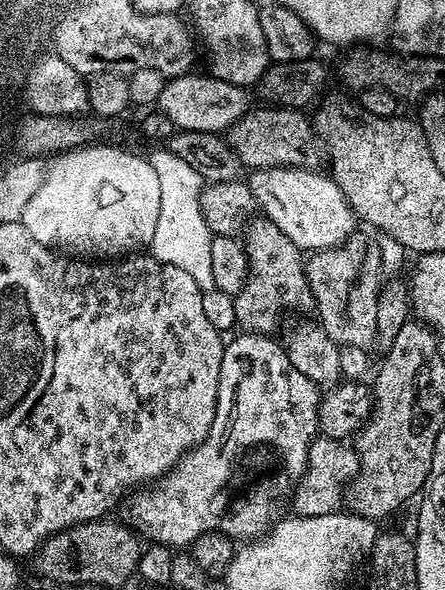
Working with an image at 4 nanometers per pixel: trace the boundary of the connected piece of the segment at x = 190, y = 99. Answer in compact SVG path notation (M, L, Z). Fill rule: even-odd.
M190 72L180 74L178 78L168 79L163 92L157 97L155 106L160 113L172 120L177 130L194 130L195 132L211 132L221 134L228 131L250 110L250 91L243 86L227 84L227 80L219 80L208 73Z

